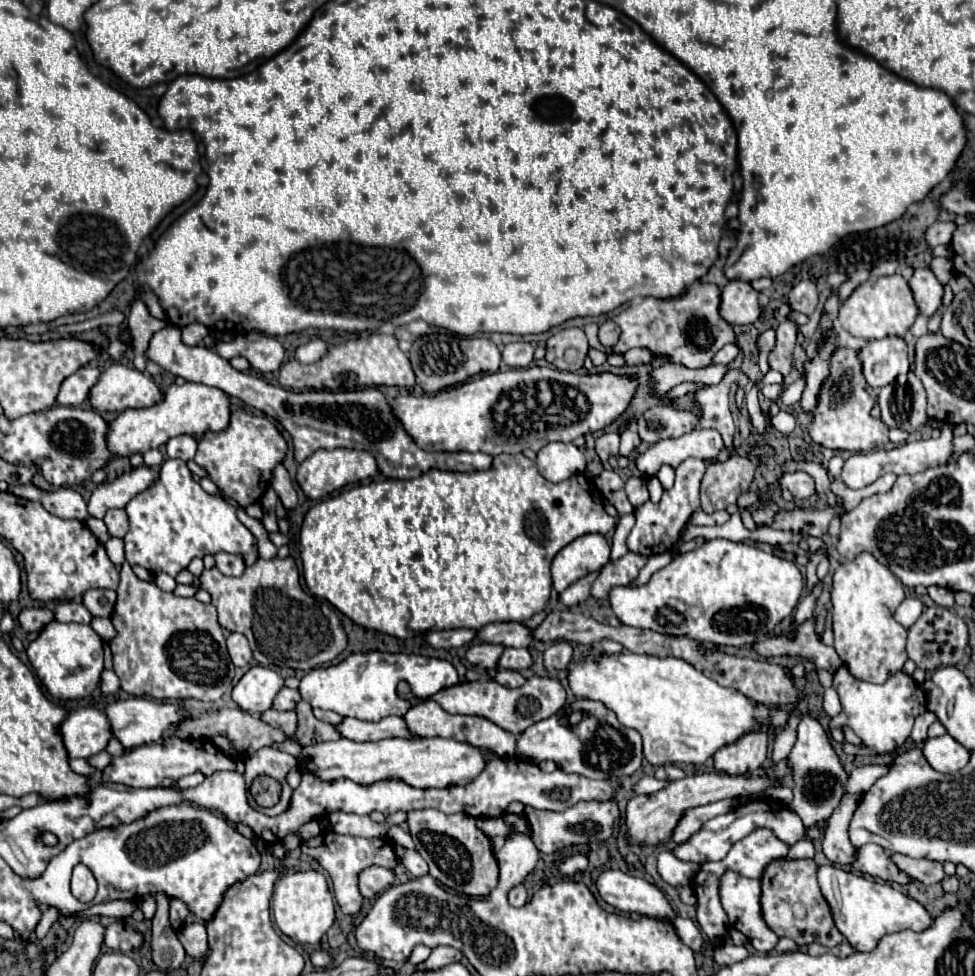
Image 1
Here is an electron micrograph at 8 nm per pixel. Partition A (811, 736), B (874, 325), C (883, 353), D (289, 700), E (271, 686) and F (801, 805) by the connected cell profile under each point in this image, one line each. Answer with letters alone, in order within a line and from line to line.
A F
B
C
D
E

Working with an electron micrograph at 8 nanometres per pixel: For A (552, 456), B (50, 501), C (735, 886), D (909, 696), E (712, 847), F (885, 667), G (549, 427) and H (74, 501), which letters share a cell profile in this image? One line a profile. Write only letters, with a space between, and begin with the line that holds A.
A
B H
C
D
E
F
G

